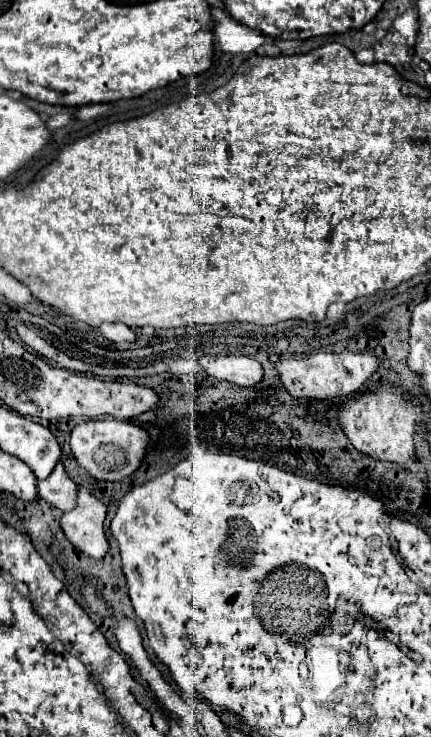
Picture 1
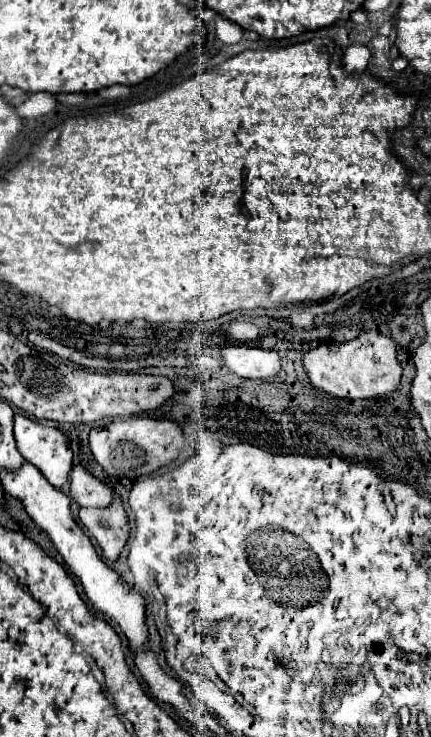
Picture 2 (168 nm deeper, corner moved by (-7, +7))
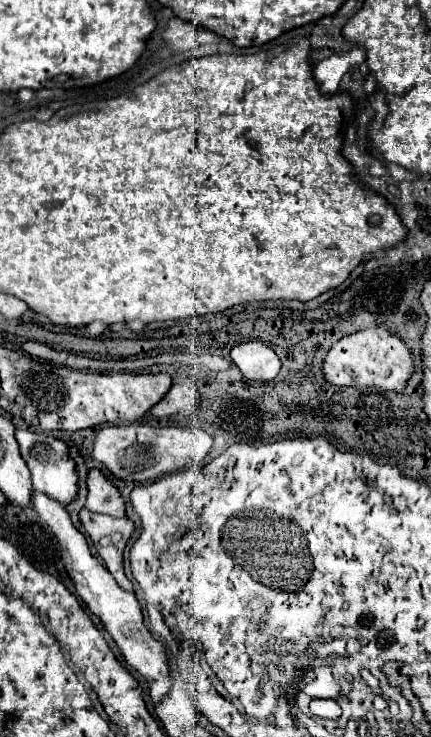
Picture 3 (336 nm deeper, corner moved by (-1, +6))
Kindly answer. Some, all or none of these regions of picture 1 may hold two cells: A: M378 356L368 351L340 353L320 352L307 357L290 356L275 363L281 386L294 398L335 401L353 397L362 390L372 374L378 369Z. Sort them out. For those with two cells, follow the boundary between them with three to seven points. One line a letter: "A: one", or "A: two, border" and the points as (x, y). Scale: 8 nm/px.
A: one

